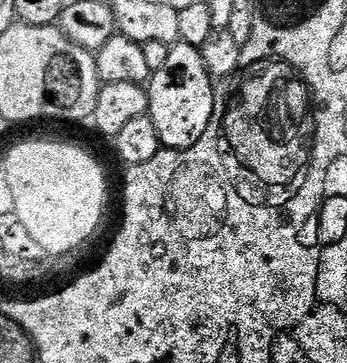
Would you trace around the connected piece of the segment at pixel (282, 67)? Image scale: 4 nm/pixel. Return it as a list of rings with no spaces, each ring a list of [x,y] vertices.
[[[259,56],[259,60],[246,65],[242,76],[239,101],[228,110],[227,117],[221,120],[223,134],[227,138],[234,163],[244,173],[251,172],[252,178],[259,183],[257,199],[280,208],[297,198],[307,180],[311,180],[311,168],[315,168],[315,148],[319,148],[319,96],[315,96],[315,87],[311,80],[307,80],[303,68],[287,60],[287,56]]]

